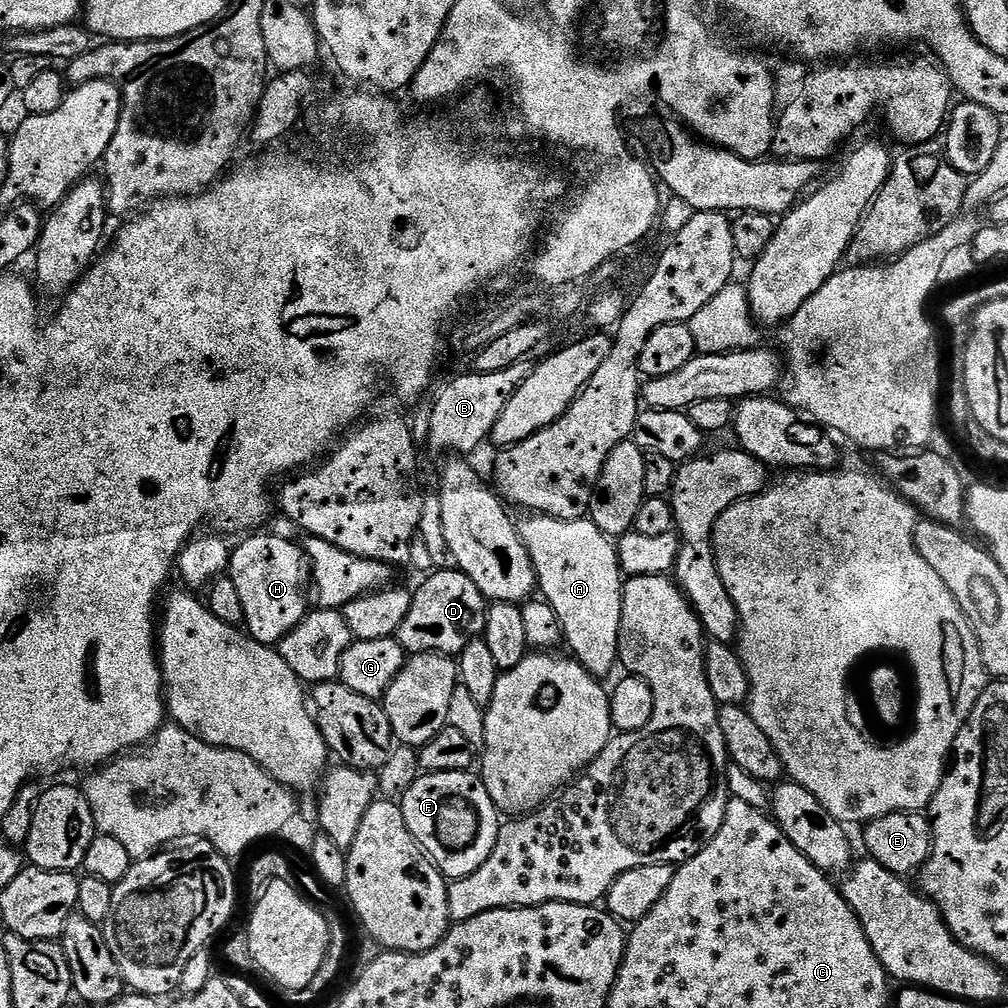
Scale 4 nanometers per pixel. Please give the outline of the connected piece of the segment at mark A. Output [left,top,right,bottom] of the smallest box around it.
[518,514,625,678]

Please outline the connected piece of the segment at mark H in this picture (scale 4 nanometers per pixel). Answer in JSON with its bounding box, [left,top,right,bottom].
[226,534,312,646]

